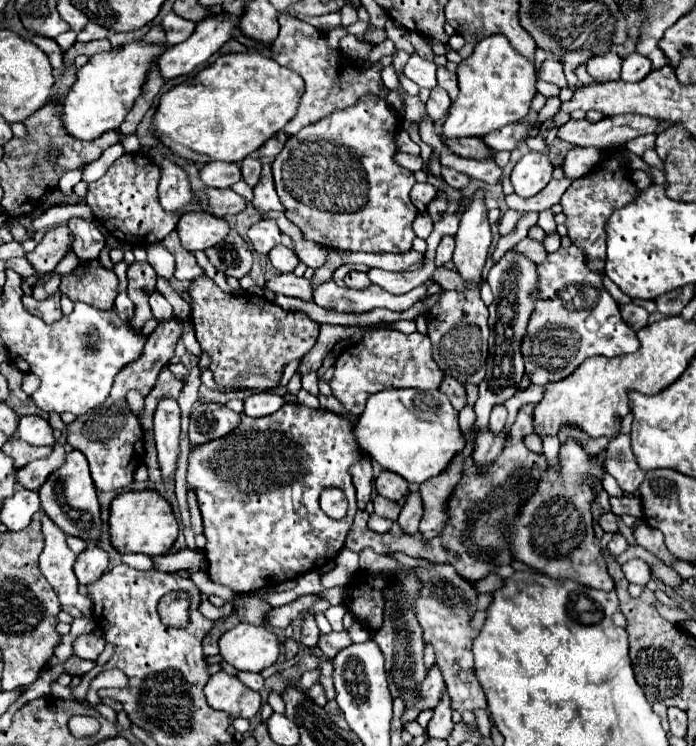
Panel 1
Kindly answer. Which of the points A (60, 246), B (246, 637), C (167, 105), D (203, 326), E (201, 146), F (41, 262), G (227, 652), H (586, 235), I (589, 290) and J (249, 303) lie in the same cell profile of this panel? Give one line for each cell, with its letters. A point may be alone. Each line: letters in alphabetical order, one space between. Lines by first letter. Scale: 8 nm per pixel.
A F
B G
C E
D J
H
I

